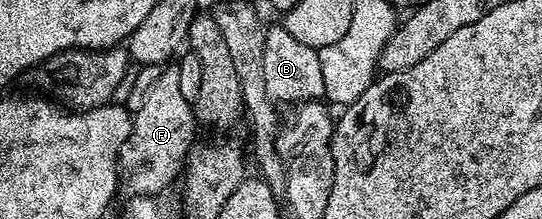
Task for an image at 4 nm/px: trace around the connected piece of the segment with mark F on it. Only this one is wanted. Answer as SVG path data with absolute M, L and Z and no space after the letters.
M177 64L163 68L161 75L145 91L142 105L131 116L132 131L119 149L119 172L123 190L129 196L159 196L179 178L186 157L195 144L198 124L193 104L181 94Z

